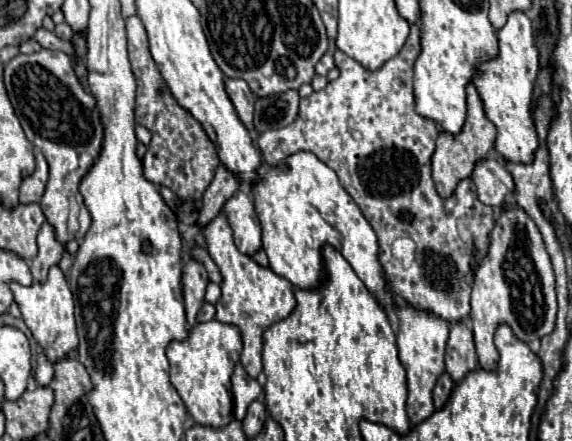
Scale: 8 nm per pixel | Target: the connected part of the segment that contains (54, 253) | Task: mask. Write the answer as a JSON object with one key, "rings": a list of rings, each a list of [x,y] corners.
{"rings":[[[44,223],[42,229],[40,229],[40,233],[38,233],[38,255],[32,261],[32,265],[30,265],[34,281],[44,283],[48,279],[50,267],[54,267],[54,265],[60,263],[62,253],[64,253],[64,247],[56,241],[50,223]]]}

